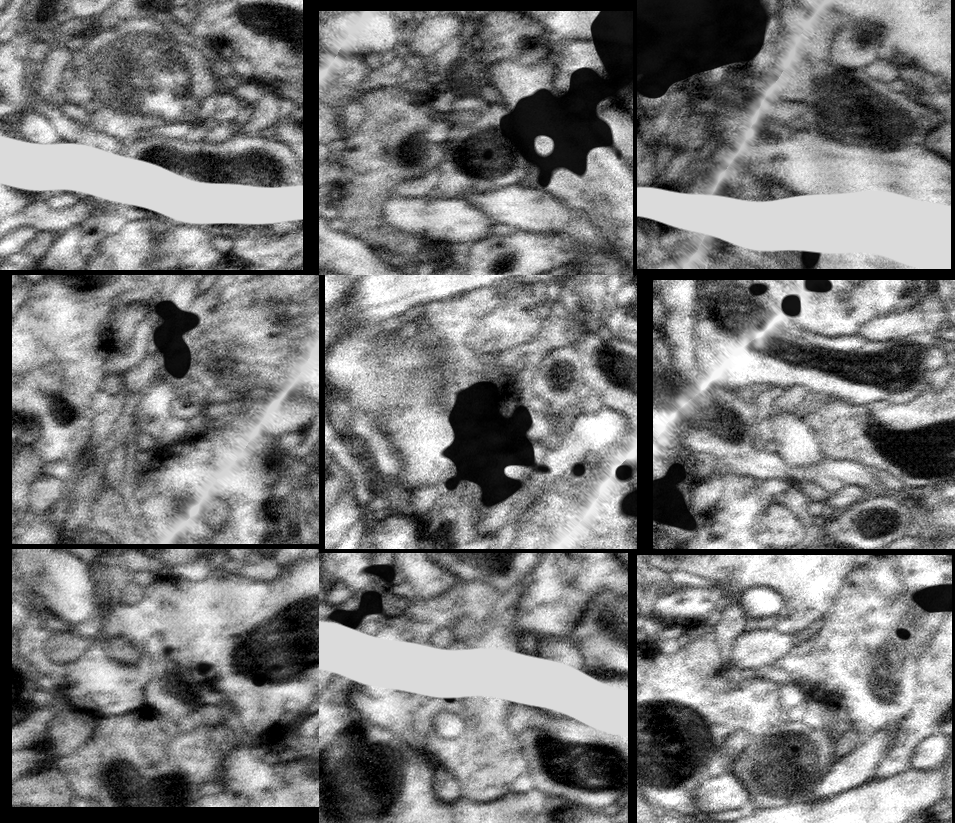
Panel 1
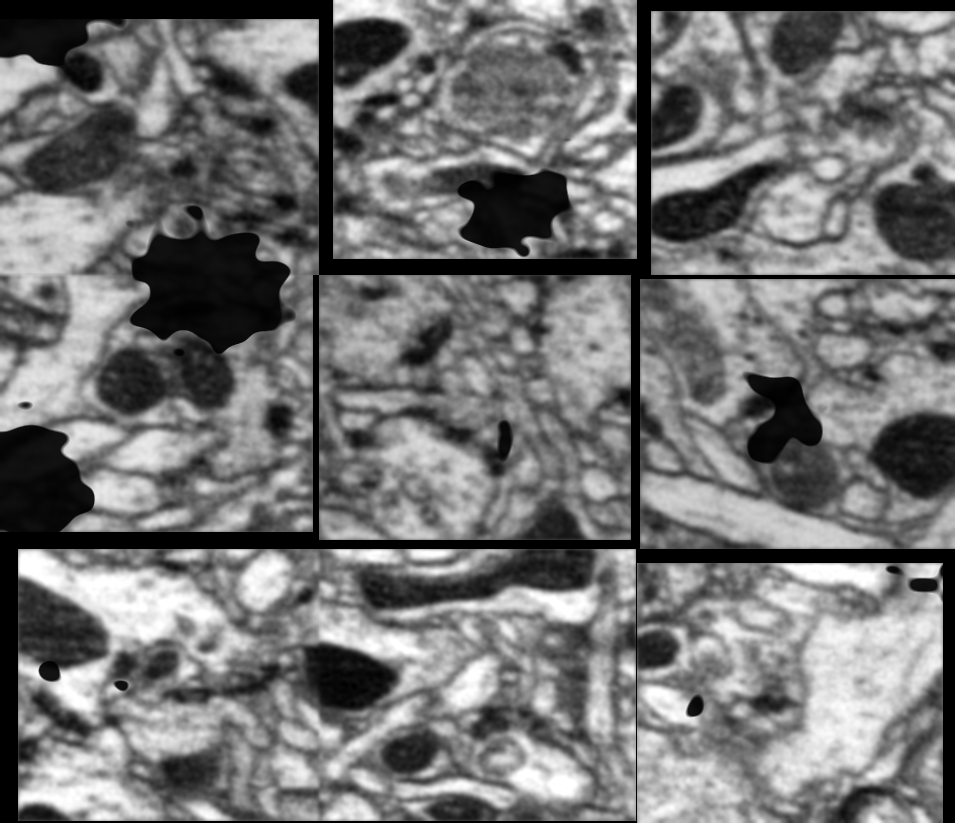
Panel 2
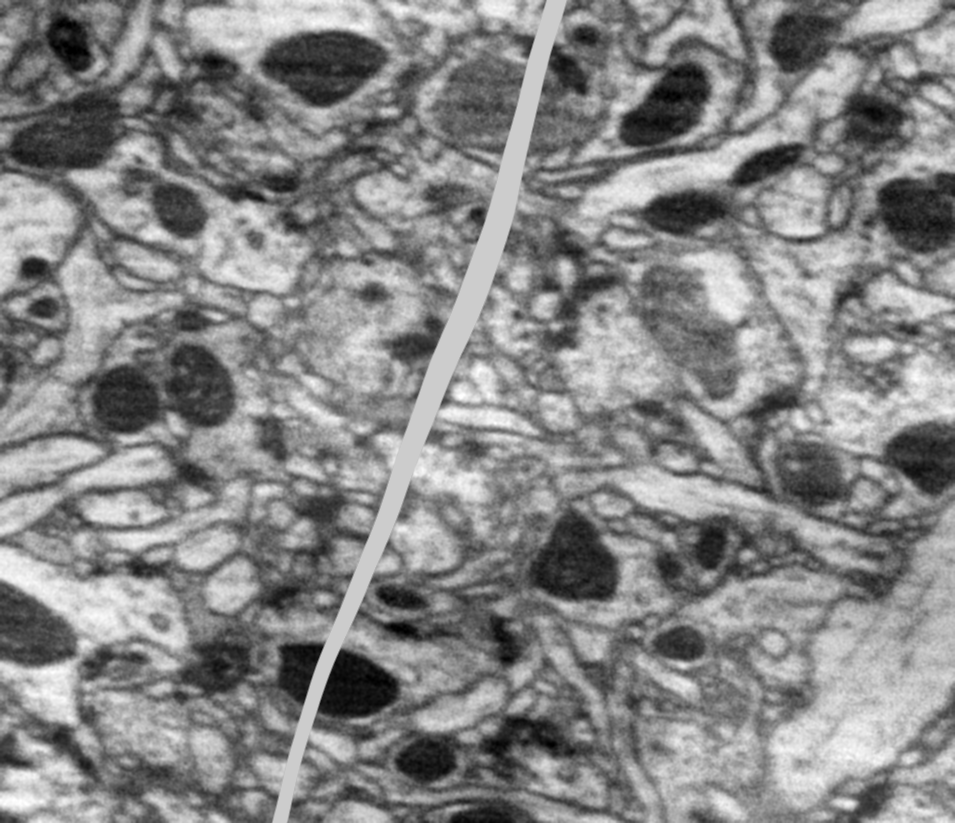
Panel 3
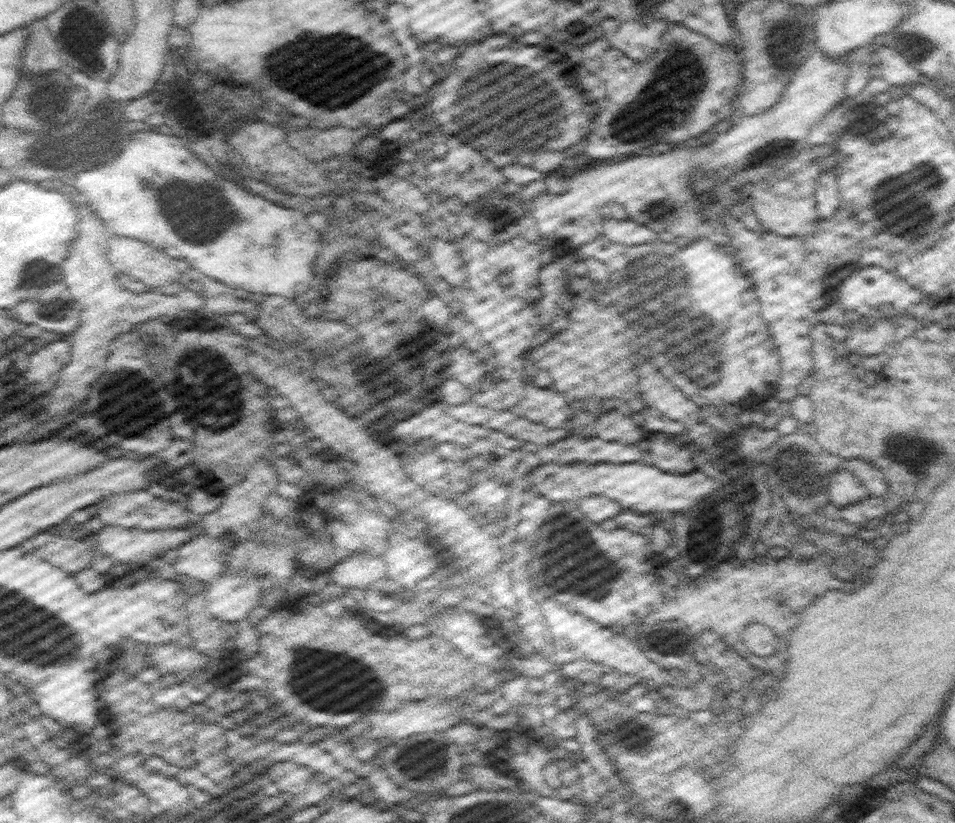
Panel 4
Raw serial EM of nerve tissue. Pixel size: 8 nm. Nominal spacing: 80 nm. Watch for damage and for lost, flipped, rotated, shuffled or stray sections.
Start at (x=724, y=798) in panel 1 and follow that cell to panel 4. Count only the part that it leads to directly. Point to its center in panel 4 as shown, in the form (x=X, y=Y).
(x=845, y=490)

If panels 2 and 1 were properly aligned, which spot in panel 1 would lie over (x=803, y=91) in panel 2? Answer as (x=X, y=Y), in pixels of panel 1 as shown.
(x=483, y=602)

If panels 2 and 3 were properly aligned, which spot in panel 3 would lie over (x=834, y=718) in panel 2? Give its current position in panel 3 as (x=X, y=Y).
(x=857, y=707)

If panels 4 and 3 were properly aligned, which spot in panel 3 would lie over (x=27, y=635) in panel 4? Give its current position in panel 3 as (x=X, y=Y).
(x=16, y=631)

